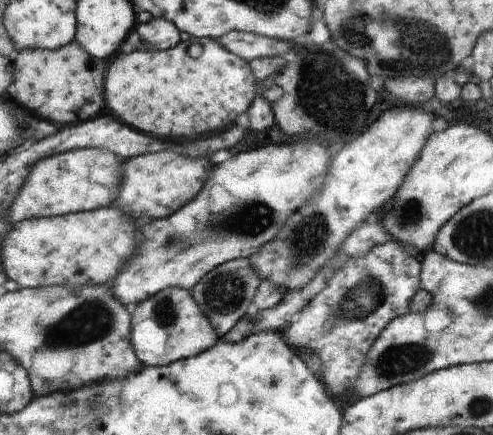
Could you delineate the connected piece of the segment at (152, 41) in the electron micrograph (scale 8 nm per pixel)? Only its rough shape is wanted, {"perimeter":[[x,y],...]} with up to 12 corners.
{"perimeter":[[167,18],[137,24],[144,47],[167,50],[181,41]]}

